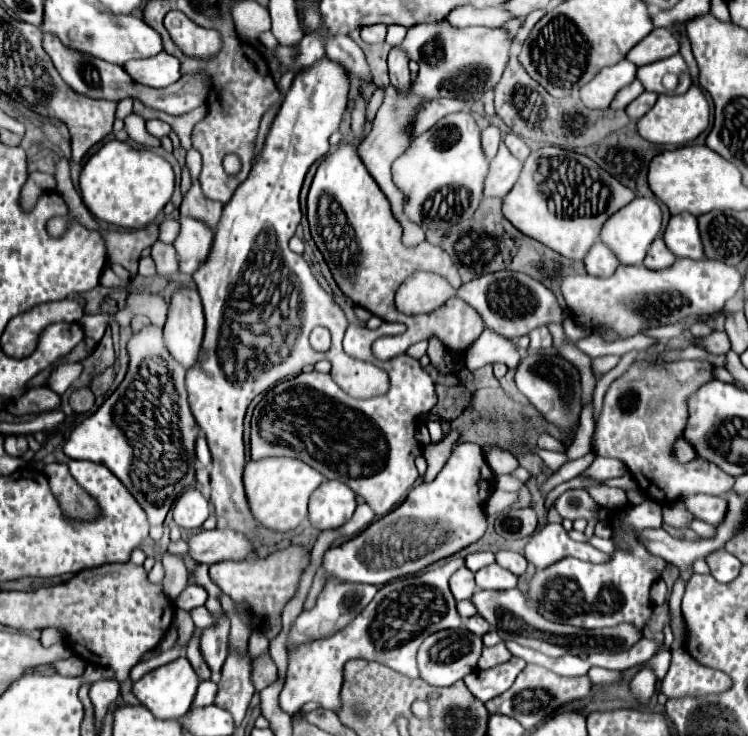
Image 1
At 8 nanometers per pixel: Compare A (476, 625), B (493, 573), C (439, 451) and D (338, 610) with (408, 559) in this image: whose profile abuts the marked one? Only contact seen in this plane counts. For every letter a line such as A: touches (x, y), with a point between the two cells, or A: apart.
A: apart
B: apart
C: touches (444, 464)
D: touches (353, 581)

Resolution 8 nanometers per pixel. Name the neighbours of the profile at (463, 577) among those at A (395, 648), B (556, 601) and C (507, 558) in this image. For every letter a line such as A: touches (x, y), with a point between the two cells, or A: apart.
A: touches (448, 583)
B: apart
C: apart

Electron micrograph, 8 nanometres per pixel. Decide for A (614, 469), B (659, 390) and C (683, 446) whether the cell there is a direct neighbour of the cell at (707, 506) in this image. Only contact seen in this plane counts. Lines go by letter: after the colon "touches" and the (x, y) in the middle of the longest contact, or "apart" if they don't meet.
A: apart
B: touches (704, 494)
C: apart

